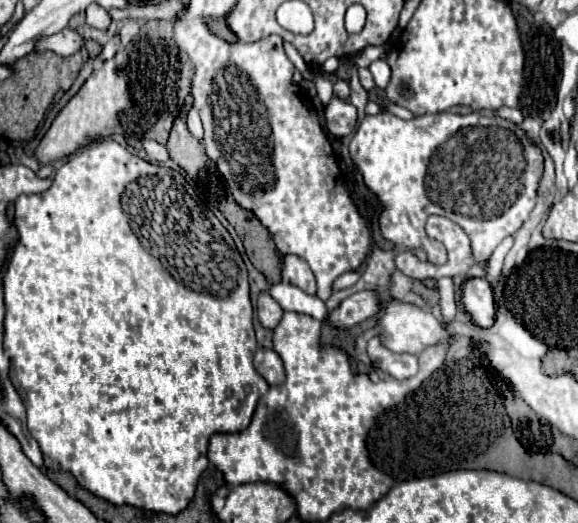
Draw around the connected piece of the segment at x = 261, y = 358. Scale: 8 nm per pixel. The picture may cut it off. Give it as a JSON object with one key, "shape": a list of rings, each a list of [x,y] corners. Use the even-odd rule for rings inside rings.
{"shape":[[[258,349],[254,355],[254,367],[266,379],[268,385],[282,385],[286,377],[282,359],[274,349]]]}

